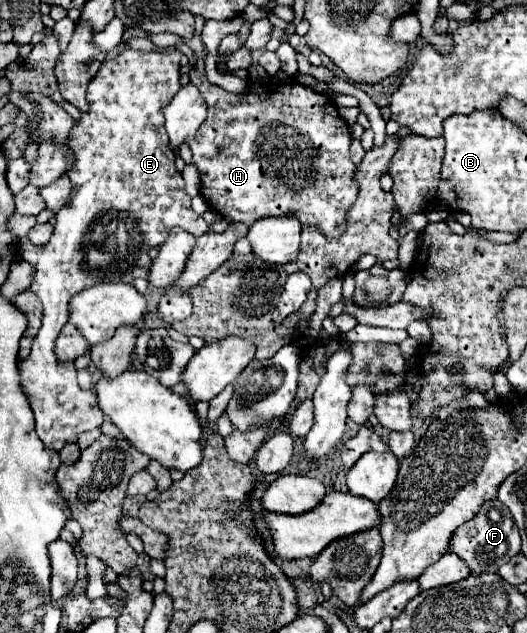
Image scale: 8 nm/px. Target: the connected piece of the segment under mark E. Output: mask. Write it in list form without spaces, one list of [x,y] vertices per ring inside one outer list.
[[[126,49],[118,57],[102,63],[98,75],[88,85],[86,97],[90,103],[90,113],[82,113],[82,119],[74,125],[68,141],[76,155],[76,163],[66,173],[72,181],[72,193],[68,205],[56,213],[54,235],[46,245],[34,245],[27,236],[17,243],[18,254],[36,267],[32,291],[38,295],[44,307],[42,327],[34,337],[30,357],[20,365],[20,375],[36,417],[36,435],[46,447],[54,451],[60,451],[68,443],[76,443],[80,433],[98,427],[104,417],[104,413],[98,409],[94,391],[80,389],[74,361],[60,361],[56,357],[56,339],[70,317],[70,299],[92,283],[132,283],[138,277],[148,277],[148,267],[152,263],[148,259],[148,251],[152,247],[160,247],[174,227],[182,227],[194,237],[200,237],[208,231],[206,221],[192,211],[192,199],[184,191],[184,179],[174,167],[174,153],[164,131],[162,107],[166,107],[180,89],[180,57],[182,51],[144,53],[138,49]]]

